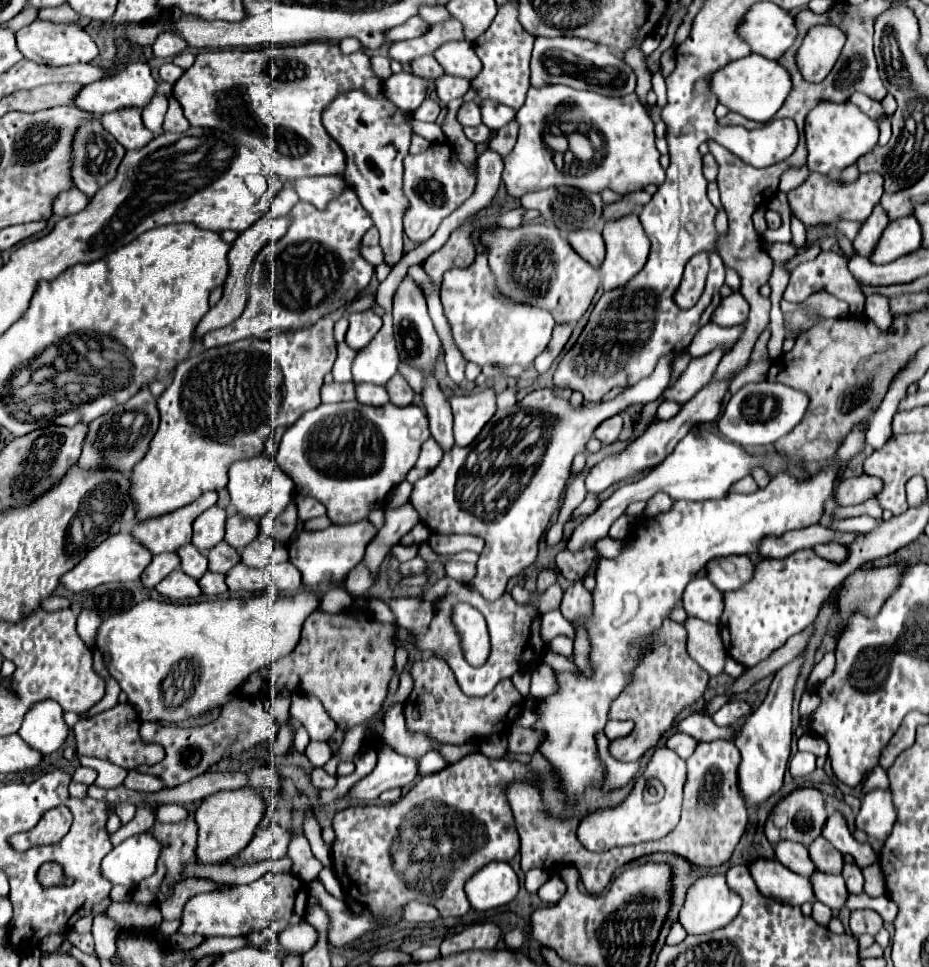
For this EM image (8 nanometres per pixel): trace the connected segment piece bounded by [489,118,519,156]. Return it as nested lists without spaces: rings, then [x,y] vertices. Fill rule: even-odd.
[[[513,118],[511,124],[505,124],[499,132],[495,132],[495,136],[493,136],[491,142],[489,142],[489,148],[495,150],[495,152],[499,152],[501,156],[507,156],[507,154],[513,150],[513,146],[515,146],[517,132],[519,132],[519,124],[517,124],[517,120]]]

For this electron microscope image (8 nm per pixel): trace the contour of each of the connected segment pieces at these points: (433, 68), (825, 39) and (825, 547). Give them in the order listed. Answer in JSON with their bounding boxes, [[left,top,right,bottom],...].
[[411,56,443,80],[797,24,845,82],[814,542,847,563]]

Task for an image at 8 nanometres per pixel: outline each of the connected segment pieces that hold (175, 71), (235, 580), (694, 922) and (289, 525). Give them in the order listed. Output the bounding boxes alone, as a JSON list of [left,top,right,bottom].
[[159,62,183,84],[225,562,267,592],[679,874,741,934],[261,502,297,544]]

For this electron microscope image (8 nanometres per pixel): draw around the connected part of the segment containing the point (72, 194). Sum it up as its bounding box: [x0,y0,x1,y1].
[53,188,89,218]

